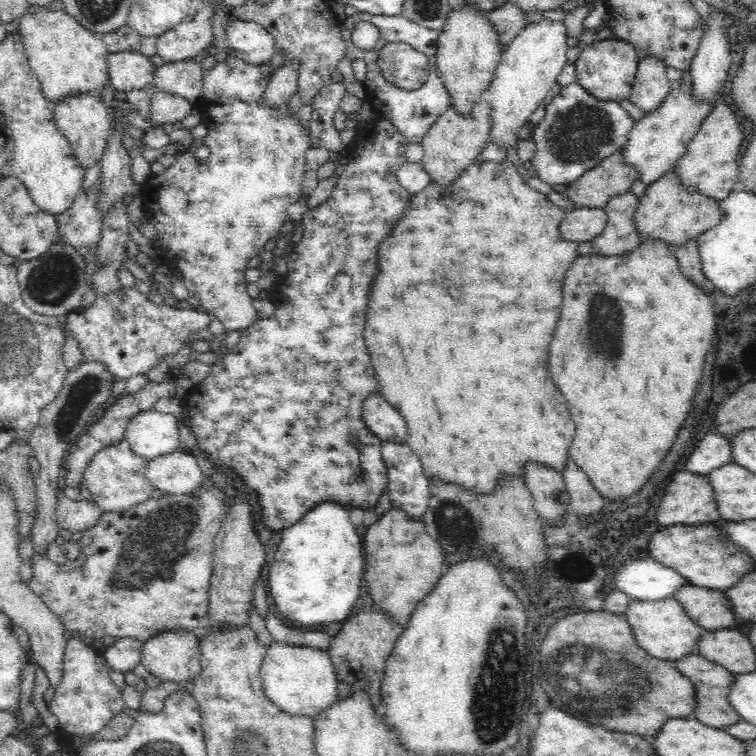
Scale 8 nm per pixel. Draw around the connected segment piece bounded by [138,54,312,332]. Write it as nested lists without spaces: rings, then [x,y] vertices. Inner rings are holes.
[[[228,54],[224,62],[217,61],[214,68],[204,71],[202,90],[199,93],[199,106],[201,106],[201,123],[208,129],[206,136],[201,139],[193,139],[191,151],[184,150],[184,154],[176,157],[172,166],[166,168],[164,174],[150,176],[141,185],[142,189],[138,195],[143,203],[146,227],[152,227],[158,234],[156,241],[162,247],[161,256],[163,261],[165,261],[171,270],[177,269],[182,273],[181,281],[188,289],[189,294],[199,300],[200,310],[222,322],[226,332],[234,332],[234,330],[242,332],[245,328],[251,327],[254,322],[259,320],[256,316],[256,310],[252,306],[253,298],[250,298],[246,294],[248,281],[246,281],[245,274],[249,271],[247,263],[253,256],[257,256],[258,252],[265,247],[268,240],[280,235],[280,228],[286,222],[286,219],[289,218],[287,208],[291,204],[297,203],[301,198],[306,164],[305,156],[306,152],[312,148],[308,124],[306,125],[307,127],[298,124],[298,118],[296,118],[296,115],[290,116],[290,110],[288,110],[286,104],[269,104],[269,101],[265,100],[265,90],[272,74],[268,60],[262,64],[248,64],[246,61],[234,57],[232,54]],[[201,145],[209,148],[209,157],[200,163],[195,158],[193,150]]]

